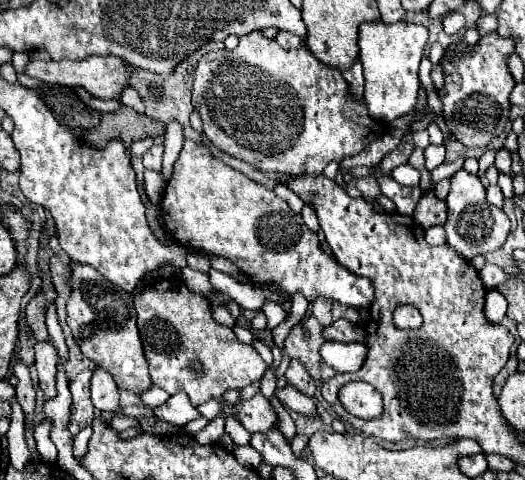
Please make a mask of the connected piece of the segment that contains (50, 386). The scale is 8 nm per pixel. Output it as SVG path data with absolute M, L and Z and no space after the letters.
M36 342L34 352L36 352L36 372L40 378L40 390L48 400L56 398L54 378L56 378L56 366L58 366L58 352L52 346L52 342Z

